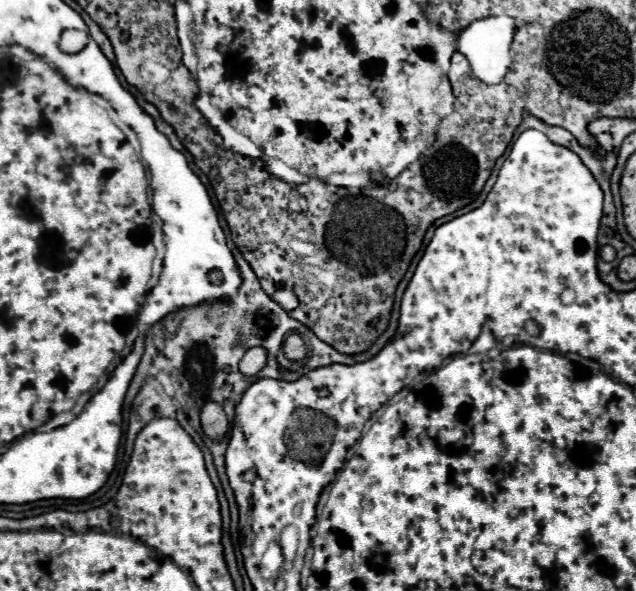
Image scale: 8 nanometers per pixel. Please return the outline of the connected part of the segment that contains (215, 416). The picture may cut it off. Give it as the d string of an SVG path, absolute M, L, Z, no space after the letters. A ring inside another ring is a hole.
M206 403L200 419L202 419L202 429L204 429L206 437L210 437L216 443L220 443L226 437L230 423L228 423L226 413L222 411L222 407L218 403Z

